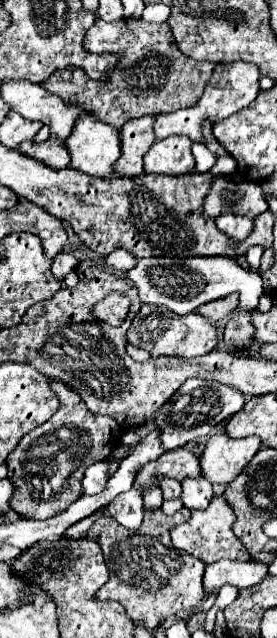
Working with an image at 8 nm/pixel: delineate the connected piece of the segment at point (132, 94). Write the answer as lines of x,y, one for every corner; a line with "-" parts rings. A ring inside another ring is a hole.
123,18
117,22
95,20
95,24
87,30
83,48
87,52
121,52
123,68
113,72
109,84
99,86
79,68
57,70
43,82
43,88
51,94
57,94
67,104
79,106
85,112
97,116
105,124
113,128
121,128
131,118
141,116
157,116
161,112
173,112
179,108
189,108
197,104
201,94
205,92
205,84
213,76
213,62
199,62
185,56
177,44
173,44
173,36
169,32
167,22
147,24
143,20

